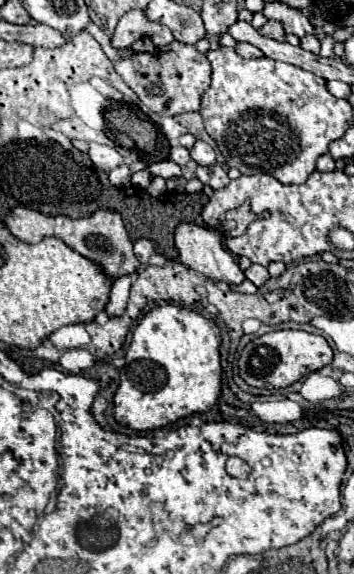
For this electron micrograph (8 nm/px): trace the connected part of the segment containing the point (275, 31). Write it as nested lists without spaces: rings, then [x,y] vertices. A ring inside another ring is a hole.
[[[268,21],[268,25],[264,25],[262,29],[260,29],[260,33],[262,35],[266,35],[266,37],[272,37],[272,39],[276,39],[276,41],[284,41],[284,29],[282,29],[282,25],[280,23],[276,23],[276,21]]]

